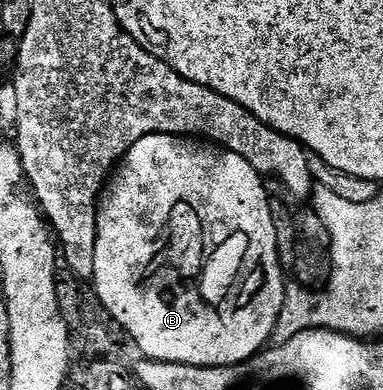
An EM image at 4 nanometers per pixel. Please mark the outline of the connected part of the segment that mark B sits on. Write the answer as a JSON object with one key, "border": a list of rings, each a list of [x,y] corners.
{"border":[[[152,132],[139,138],[127,149],[101,190],[97,206],[97,237],[95,238],[95,270],[92,285],[103,306],[114,321],[125,327],[125,332],[141,347],[142,357],[171,364],[216,366],[222,362],[244,362],[266,347],[269,334],[279,322],[284,305],[287,278],[276,252],[274,223],[271,222],[267,190],[260,172],[238,152],[216,142],[192,136],[173,136],[169,132]]]}

